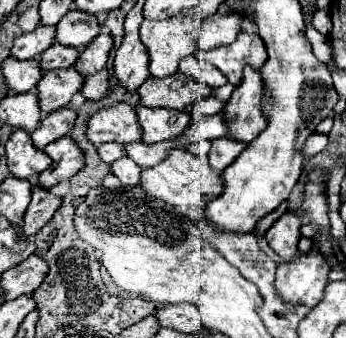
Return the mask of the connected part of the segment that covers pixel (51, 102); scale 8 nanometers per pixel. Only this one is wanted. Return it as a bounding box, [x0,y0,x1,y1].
[36,67,84,115]

